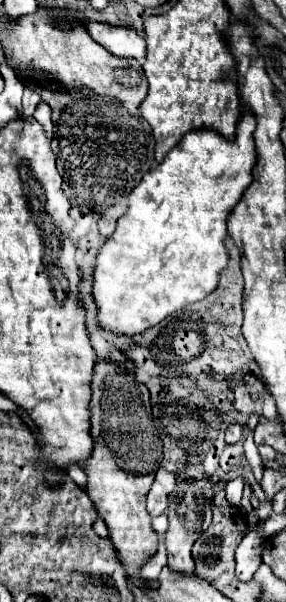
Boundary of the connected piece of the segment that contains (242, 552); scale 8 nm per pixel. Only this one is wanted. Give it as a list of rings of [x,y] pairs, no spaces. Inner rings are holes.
[[[248,531],[235,552],[236,570],[240,575],[248,575],[248,579],[253,578],[258,565],[260,565],[260,553],[264,549],[266,539],[260,537],[256,531]]]

